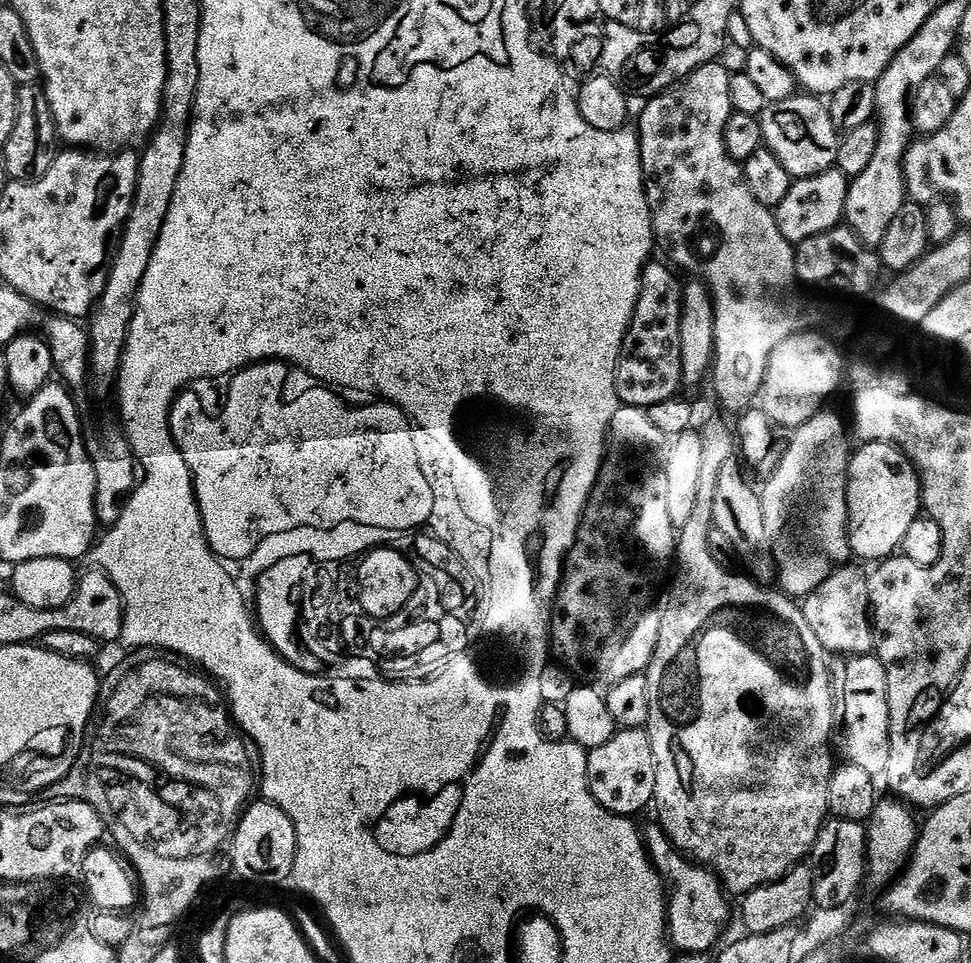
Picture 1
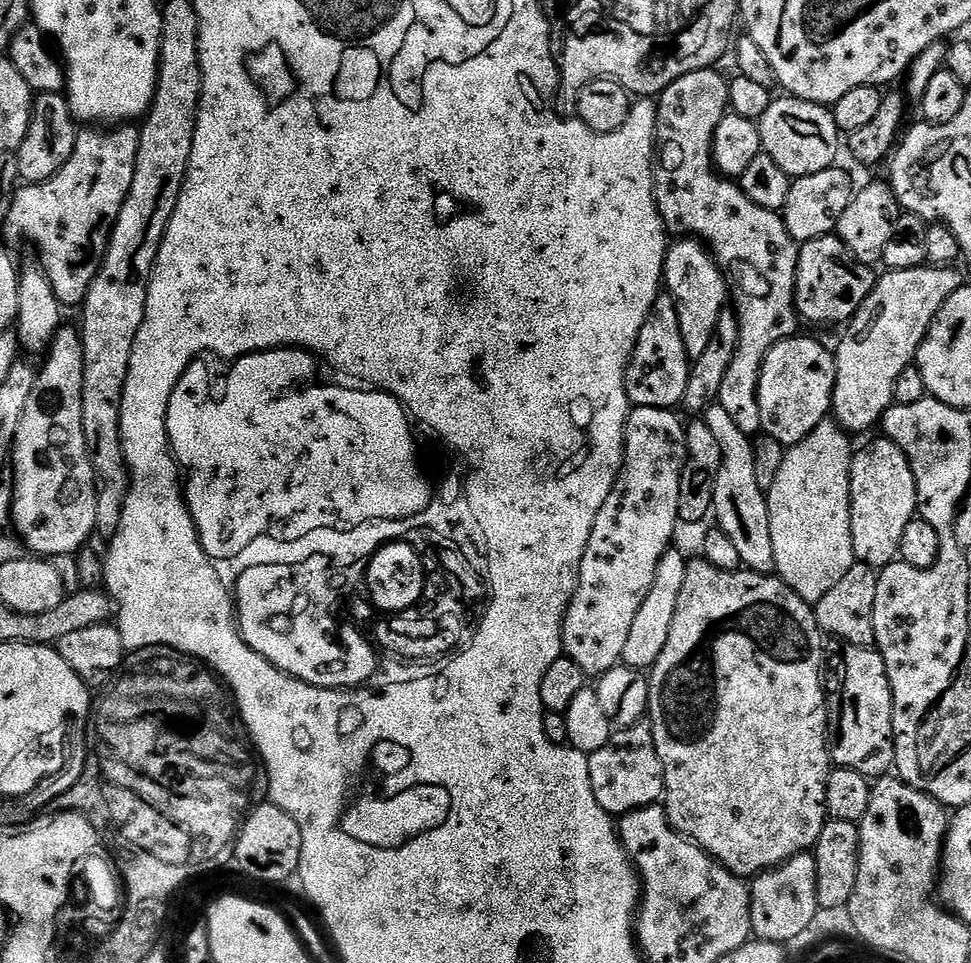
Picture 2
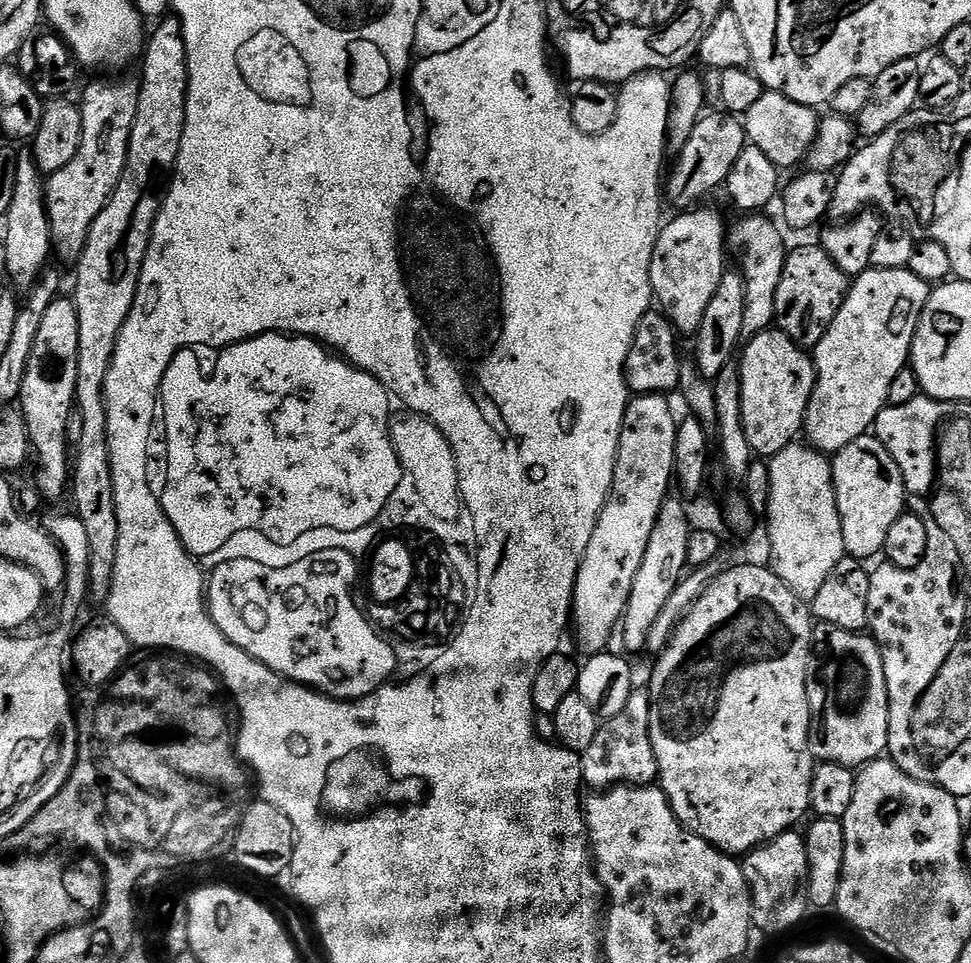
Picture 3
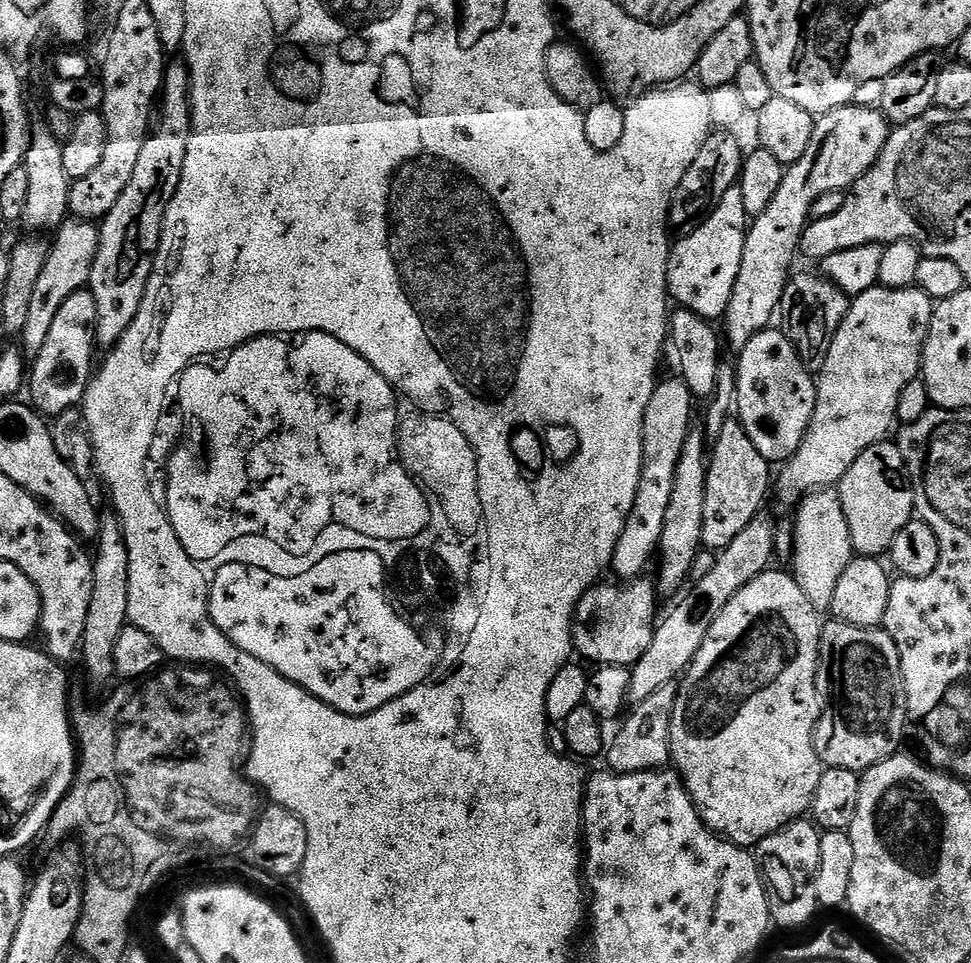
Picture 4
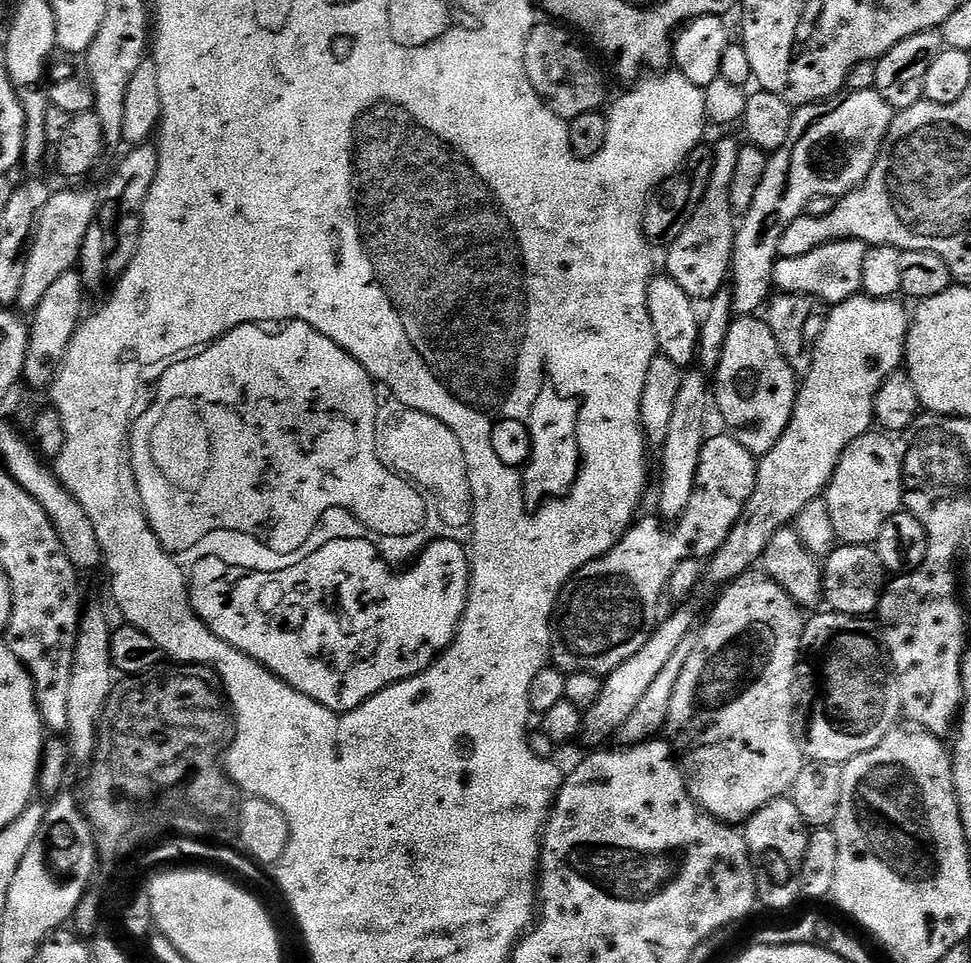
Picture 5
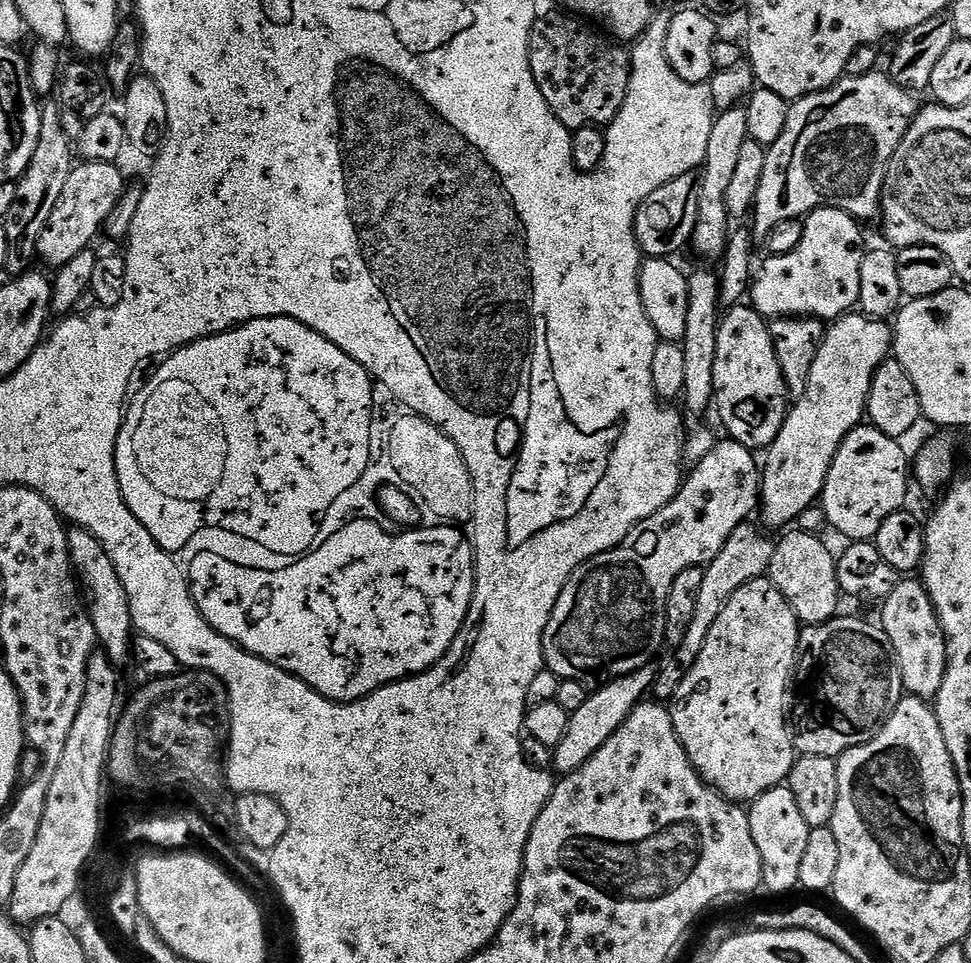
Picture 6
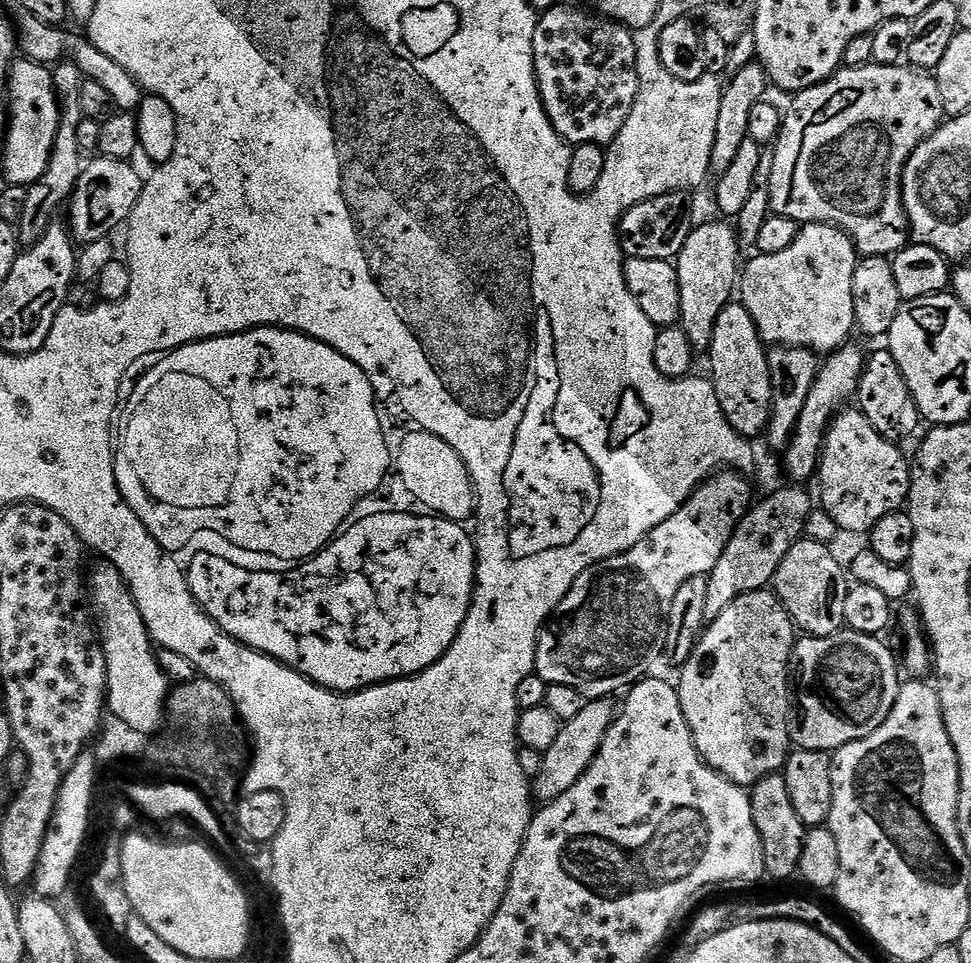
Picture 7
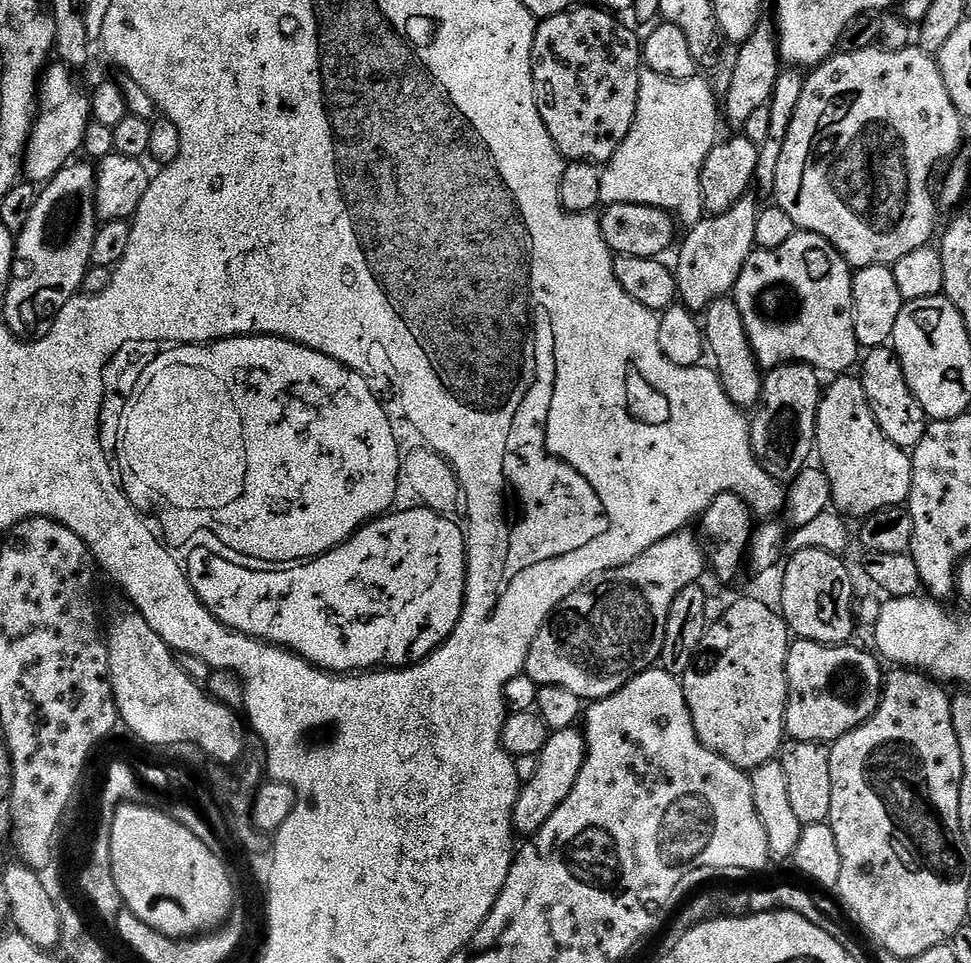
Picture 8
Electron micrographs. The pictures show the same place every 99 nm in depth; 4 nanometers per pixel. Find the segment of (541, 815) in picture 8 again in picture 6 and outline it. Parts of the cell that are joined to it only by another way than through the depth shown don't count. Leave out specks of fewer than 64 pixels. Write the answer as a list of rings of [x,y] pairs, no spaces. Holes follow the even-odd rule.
[[[649,666],[628,676],[620,676],[608,685],[595,689],[588,696],[585,705],[569,715],[566,738],[562,738],[562,742],[558,742],[554,750],[557,768],[555,771],[560,771],[560,774],[577,772],[595,752],[602,750],[602,746],[606,746],[606,742],[619,730],[622,722],[626,722],[636,705],[645,699],[644,694],[651,691],[656,677],[655,669]]]

